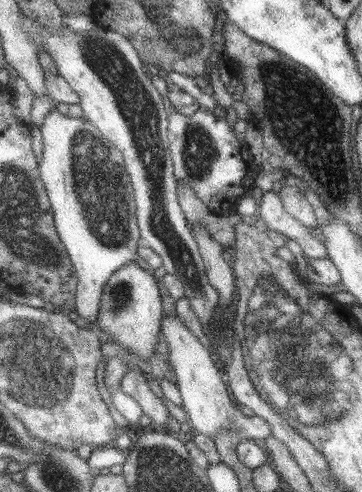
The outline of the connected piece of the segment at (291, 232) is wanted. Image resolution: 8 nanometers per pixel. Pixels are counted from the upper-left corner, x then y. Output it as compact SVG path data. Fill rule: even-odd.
M277 189L257 193L258 216L265 226L293 240L309 259L327 258L324 244L321 244L310 229L297 222L283 207Z

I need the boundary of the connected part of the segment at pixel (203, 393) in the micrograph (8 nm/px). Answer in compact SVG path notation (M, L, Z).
M165 315L160 322L160 333L163 335L168 353L166 360L175 376L176 387L182 398L182 410L193 433L201 434L213 440L221 429L237 432L240 440L257 440L271 435L270 426L258 416L244 416L235 409L235 401L231 398L227 383L221 369L215 366L211 353L203 347L199 340L183 325L178 315Z

